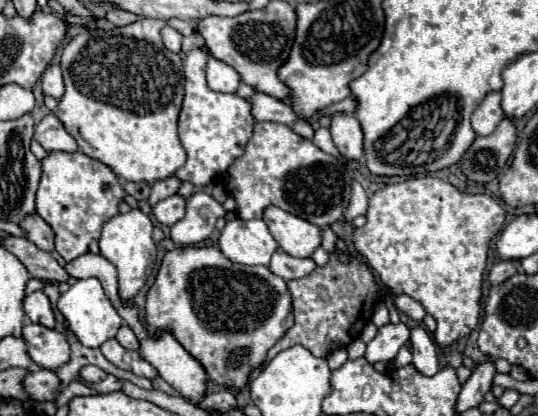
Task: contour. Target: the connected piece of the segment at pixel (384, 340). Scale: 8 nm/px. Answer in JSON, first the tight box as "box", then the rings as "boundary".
{"box":[365,324,409,364],"boundary":[[[387,324],[381,326],[377,336],[367,344],[367,352],[365,352],[365,360],[369,364],[389,364],[395,360],[399,348],[409,340],[409,328],[405,324]]]}

